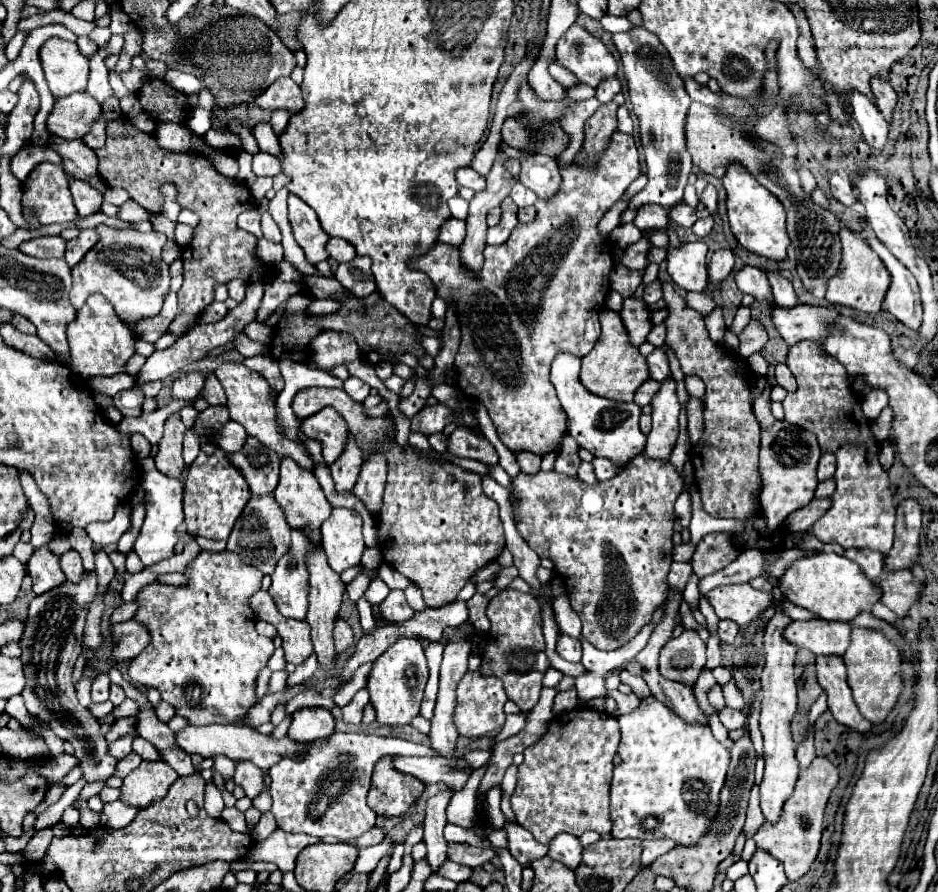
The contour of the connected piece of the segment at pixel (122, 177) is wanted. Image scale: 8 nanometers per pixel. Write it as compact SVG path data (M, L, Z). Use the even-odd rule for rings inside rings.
M153 134L145 136L145 140L129 140L129 146L117 146L117 140L109 140L105 148L97 152L99 156L99 176L111 188L123 188L129 196L141 204L151 214L159 214L163 208L163 196L159 188L165 182L173 182L177 186L177 200L183 208L201 216L201 224L197 228L197 238L183 252L183 286L177 292L179 296L179 314L171 322L171 332L183 334L189 326L195 324L199 312L213 302L213 286L215 282L229 282L233 278L247 280L251 284L265 284L269 276L275 276L275 268L265 264L257 256L257 238L249 232L237 228L235 218L243 210L243 202L247 202L245 194L251 194L247 188L237 188L237 180L225 178L215 170L209 158L201 152L167 152L157 146Z

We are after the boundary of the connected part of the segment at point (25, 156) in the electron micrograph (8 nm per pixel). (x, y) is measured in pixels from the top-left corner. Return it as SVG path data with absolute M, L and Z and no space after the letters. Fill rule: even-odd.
M23 146L23 148L19 150L19 154L11 160L11 172L23 182L23 180L29 176L29 172L31 172L37 164L41 164L41 162L61 164L61 156L59 156L55 150L51 150L51 148L39 150L39 148L33 148L33 146Z

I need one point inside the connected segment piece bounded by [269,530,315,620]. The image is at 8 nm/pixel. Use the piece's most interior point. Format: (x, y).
(289, 587)

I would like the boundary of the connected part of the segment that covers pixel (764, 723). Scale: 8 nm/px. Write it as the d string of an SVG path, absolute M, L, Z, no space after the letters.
M775 614L769 624L767 624L767 636L765 636L765 652L767 652L767 662L761 674L763 682L763 700L761 700L761 732L765 738L765 774L761 782L761 810L767 822L775 824L781 818L783 804L787 798L793 794L799 768L797 768L797 758L795 758L795 742L789 732L791 718L795 714L797 706L797 688L795 688L795 678L793 678L793 666L795 666L795 654L797 648L785 640L783 630L791 624L791 618L787 614Z

